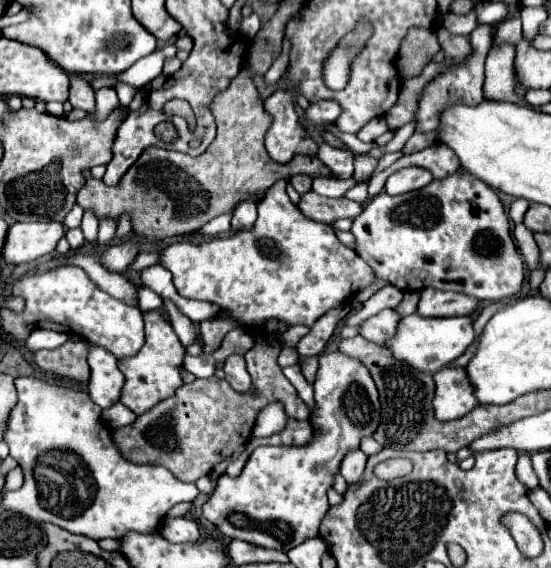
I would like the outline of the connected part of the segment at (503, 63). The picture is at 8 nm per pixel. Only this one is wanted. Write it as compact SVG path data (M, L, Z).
M501 45L492 47L485 60L485 85L483 93L487 99L501 99L519 105L527 105L525 99L515 97L513 93L513 47Z

